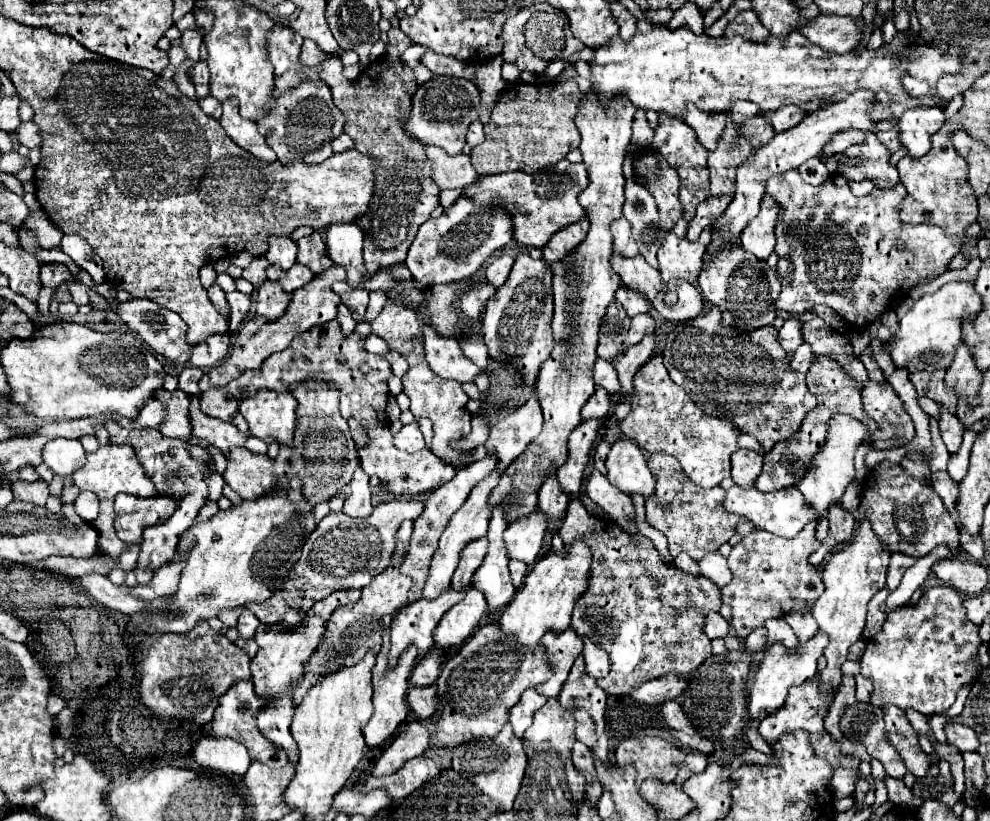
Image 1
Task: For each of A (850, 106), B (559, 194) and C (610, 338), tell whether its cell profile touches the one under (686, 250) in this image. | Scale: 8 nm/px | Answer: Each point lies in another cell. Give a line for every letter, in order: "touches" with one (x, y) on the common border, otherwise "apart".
A: touches (711, 237)
B: apart
C: apart

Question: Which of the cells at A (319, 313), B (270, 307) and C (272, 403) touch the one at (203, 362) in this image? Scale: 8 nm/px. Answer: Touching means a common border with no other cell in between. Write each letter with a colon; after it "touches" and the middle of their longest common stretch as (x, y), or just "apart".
A: touches (224, 358)
B: apart
C: apart

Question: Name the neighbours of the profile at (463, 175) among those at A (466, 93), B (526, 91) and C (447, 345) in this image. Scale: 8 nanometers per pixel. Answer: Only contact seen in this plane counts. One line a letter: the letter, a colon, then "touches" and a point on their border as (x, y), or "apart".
A: touches (443, 149)
B: touches (473, 165)
C: apart

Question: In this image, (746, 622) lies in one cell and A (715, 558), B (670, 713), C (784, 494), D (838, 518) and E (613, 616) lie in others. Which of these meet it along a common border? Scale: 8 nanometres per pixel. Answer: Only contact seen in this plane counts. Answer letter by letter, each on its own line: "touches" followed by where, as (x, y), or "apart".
A: touches (730, 571)
B: apart
C: touches (784, 536)
D: touches (810, 554)
E: touches (720, 595)

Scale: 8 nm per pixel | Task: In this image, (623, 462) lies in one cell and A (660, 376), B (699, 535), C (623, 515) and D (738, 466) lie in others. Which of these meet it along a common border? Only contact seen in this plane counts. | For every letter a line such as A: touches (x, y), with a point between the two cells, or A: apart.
A: touches (637, 444)
B: touches (653, 477)
C: touches (617, 487)
D: apart

